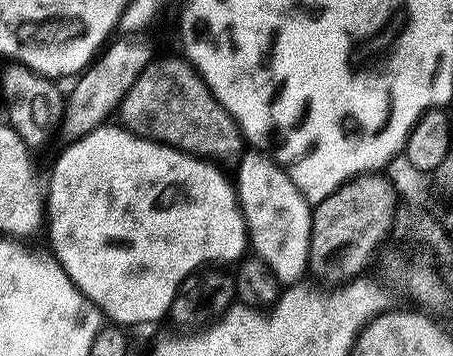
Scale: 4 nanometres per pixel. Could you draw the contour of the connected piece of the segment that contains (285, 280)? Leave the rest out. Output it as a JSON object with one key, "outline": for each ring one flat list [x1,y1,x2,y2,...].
{"outline":[[259,149,242,152,235,175,235,190,249,232,250,246,283,285,300,282,308,270,310,233,313,224,312,206,299,193,272,156]]}

